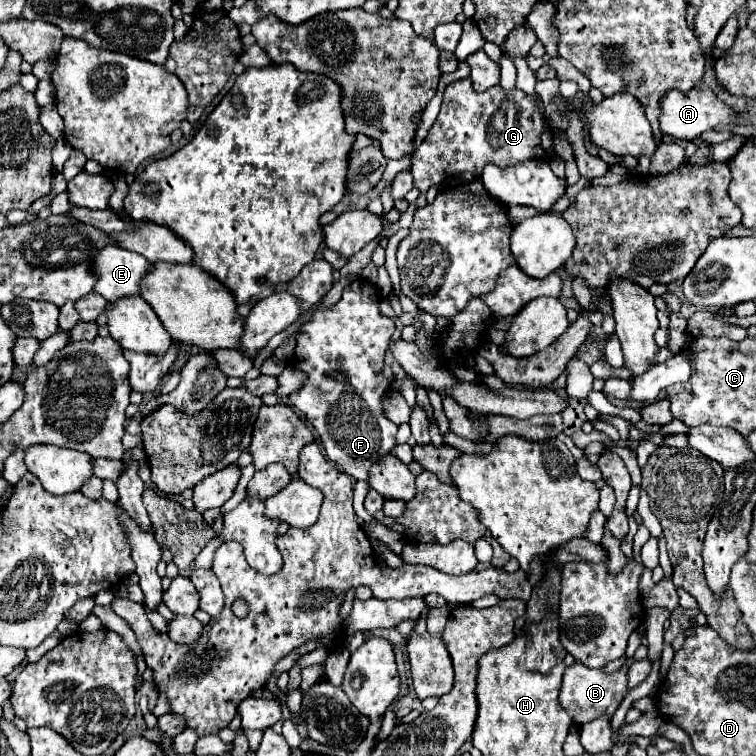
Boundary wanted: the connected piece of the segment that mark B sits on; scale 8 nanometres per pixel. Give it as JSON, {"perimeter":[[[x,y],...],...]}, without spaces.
{"perimeter":[[[575,661],[563,673],[563,685],[561,685],[561,693],[559,693],[559,703],[569,713],[573,723],[577,723],[577,725],[585,725],[585,723],[593,721],[595,717],[611,719],[615,715],[619,703],[627,695],[627,677],[629,677],[627,667],[621,667],[621,669],[613,671],[613,673],[605,673],[603,669],[591,669],[587,665]]]}

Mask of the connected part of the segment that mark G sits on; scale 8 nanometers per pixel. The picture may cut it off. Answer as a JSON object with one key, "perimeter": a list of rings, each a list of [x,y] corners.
{"perimeter":[[[469,77],[453,81],[445,89],[443,105],[435,123],[415,151],[409,169],[413,183],[425,195],[429,187],[445,181],[447,173],[469,171],[479,177],[487,163],[509,167],[527,161],[529,157],[551,159],[553,143],[547,141],[547,131],[549,127],[535,107],[535,97],[519,89],[505,91],[501,87],[477,93],[471,87]]]}

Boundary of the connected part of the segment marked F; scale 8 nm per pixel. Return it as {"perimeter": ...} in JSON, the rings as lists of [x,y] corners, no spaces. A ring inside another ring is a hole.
{"perimeter":[[[357,279],[343,289],[343,297],[327,311],[315,311],[309,321],[301,325],[297,337],[297,367],[307,373],[307,383],[289,395],[289,403],[299,409],[307,421],[319,433],[319,439],[327,451],[327,457],[337,465],[339,471],[353,479],[367,479],[369,467],[393,451],[397,425],[389,421],[381,411],[381,401],[389,391],[389,381],[381,375],[383,357],[395,331],[393,319],[379,313],[379,293],[375,285],[365,279]]]}

